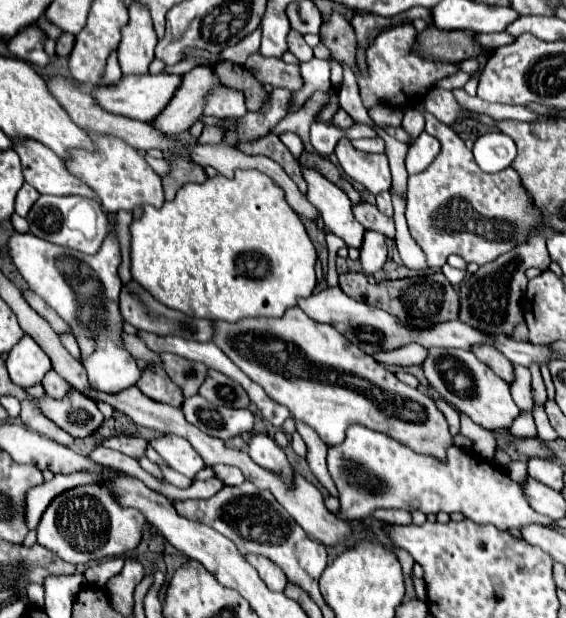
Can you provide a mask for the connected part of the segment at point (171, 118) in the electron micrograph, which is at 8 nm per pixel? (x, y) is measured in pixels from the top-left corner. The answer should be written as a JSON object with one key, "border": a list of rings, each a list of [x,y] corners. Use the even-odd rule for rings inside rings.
{"border":[[[197,66],[181,78],[179,88],[175,90],[169,104],[163,112],[151,120],[149,124],[165,136],[175,136],[185,132],[197,118],[203,114],[203,94],[219,82],[215,70],[211,66]]]}

